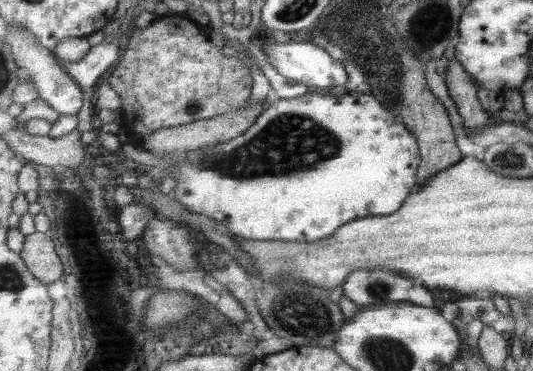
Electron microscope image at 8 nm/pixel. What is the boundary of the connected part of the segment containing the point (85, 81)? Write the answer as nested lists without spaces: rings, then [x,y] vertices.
[[[103,40],[94,45],[80,62],[70,62],[59,57],[60,66],[71,75],[85,93],[93,91],[105,70],[113,67],[121,57],[117,43]]]

